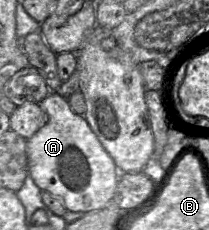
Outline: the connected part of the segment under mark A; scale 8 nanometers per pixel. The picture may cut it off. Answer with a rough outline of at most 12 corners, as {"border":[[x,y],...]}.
{"border":[[51,92],[28,174],[69,211],[113,199],[120,176],[84,115]]}

